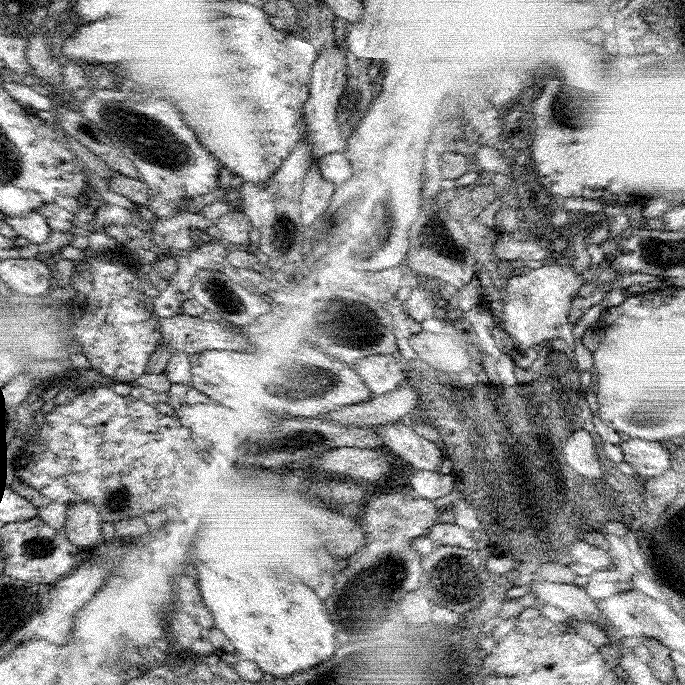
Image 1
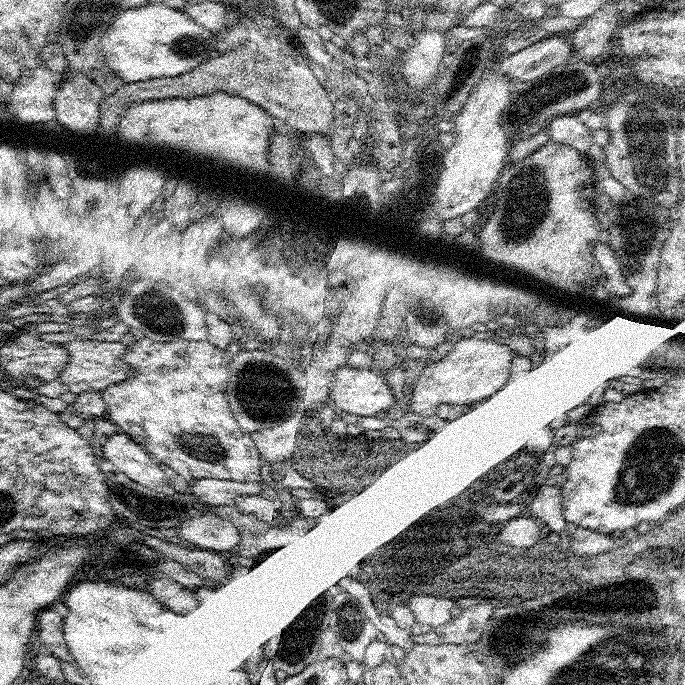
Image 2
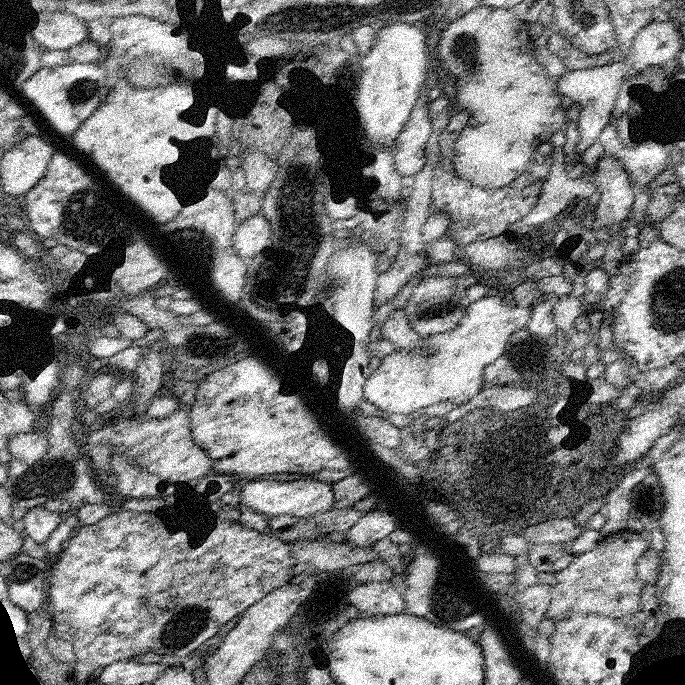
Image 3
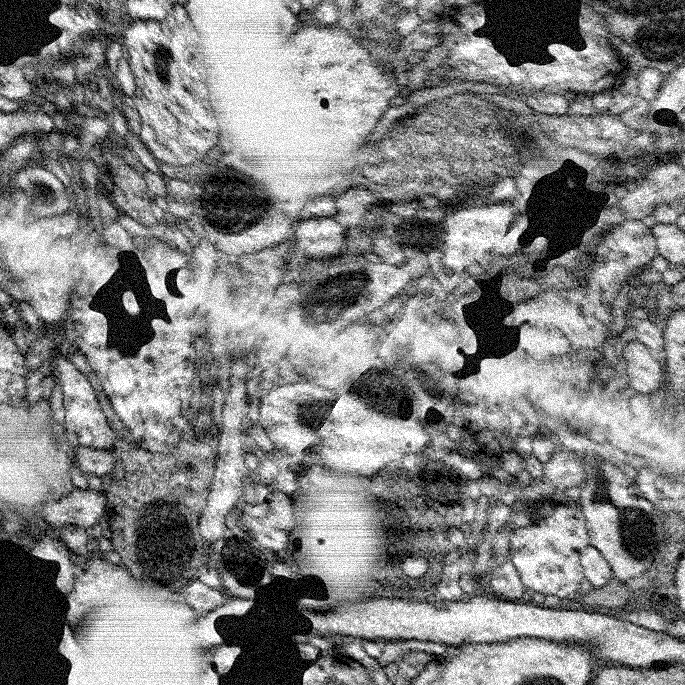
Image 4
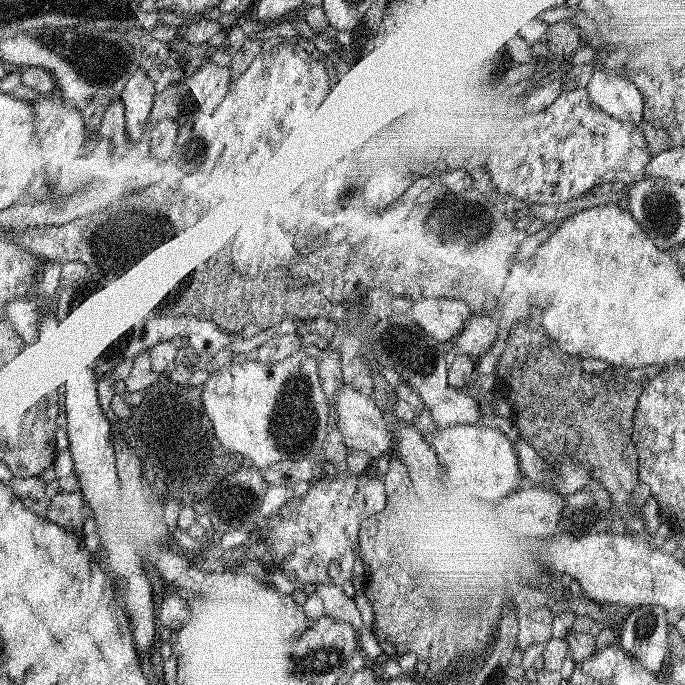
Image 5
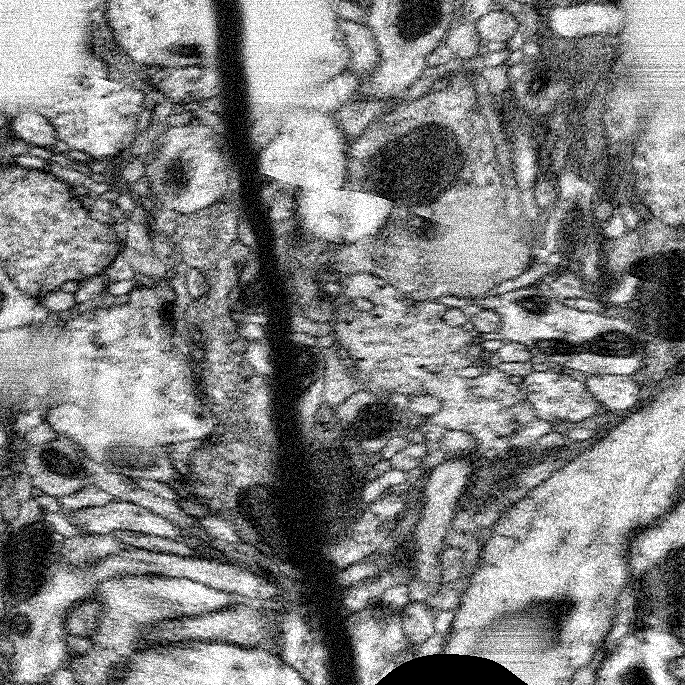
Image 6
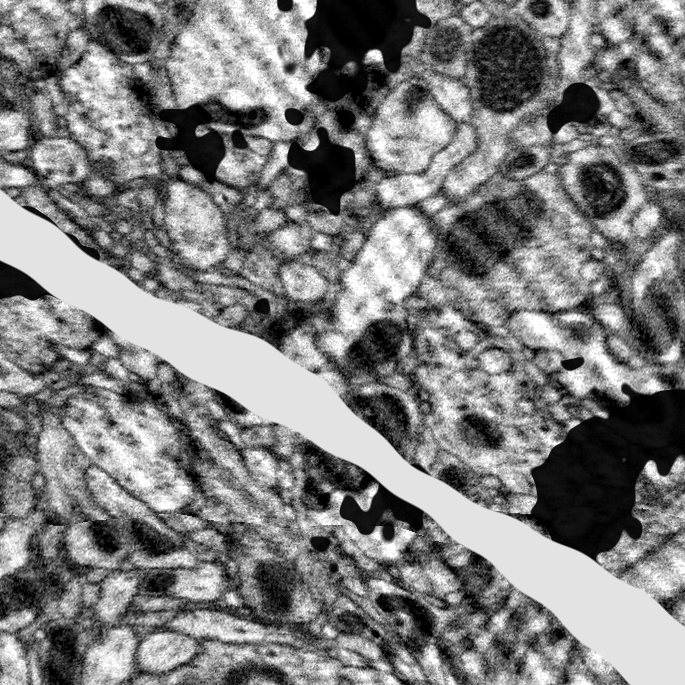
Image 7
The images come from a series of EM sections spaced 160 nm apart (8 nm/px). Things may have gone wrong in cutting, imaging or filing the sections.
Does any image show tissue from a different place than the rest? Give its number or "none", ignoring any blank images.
none

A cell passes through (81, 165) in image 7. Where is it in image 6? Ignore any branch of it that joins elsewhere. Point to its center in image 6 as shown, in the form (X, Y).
(30, 126)

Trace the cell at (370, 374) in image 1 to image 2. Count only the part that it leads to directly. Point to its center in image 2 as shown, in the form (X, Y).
(360, 315)

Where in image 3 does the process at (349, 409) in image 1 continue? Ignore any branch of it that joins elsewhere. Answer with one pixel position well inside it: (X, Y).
(349, 489)

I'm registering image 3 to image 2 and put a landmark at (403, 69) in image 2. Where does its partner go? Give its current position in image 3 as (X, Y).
(279, 5)

